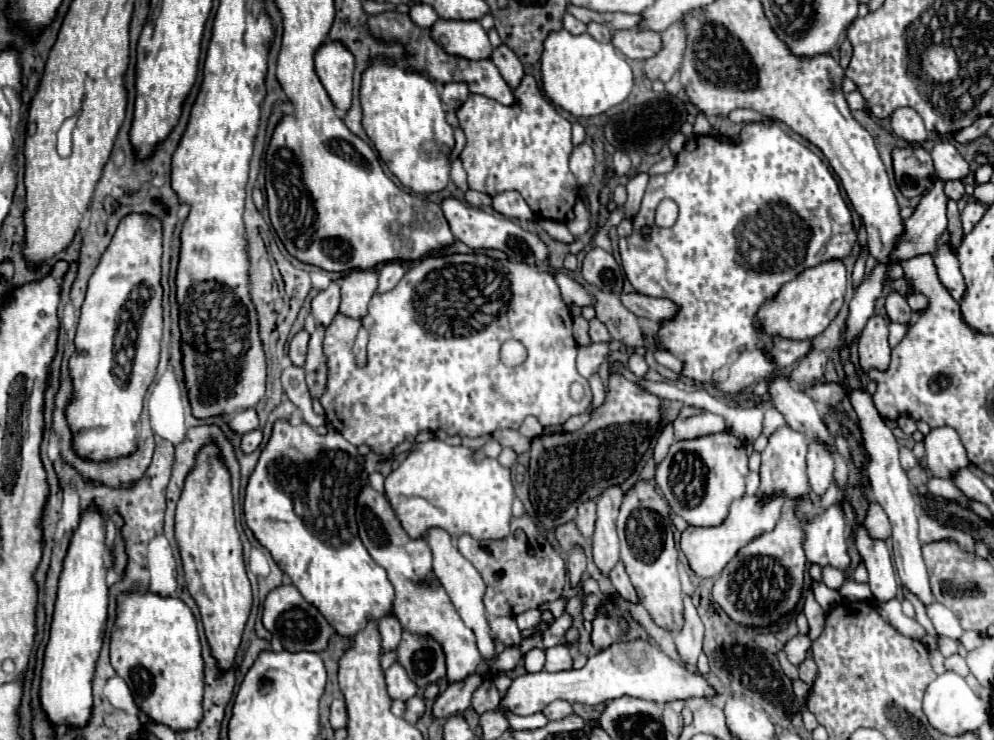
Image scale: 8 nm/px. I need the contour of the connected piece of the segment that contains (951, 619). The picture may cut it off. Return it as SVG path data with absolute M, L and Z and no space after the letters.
M934 601L934 603L926 605L926 615L930 617L930 621L934 623L934 627L940 635L950 637L950 639L958 639L962 635L962 627L960 627L956 615L950 613L950 609L946 609L942 603Z

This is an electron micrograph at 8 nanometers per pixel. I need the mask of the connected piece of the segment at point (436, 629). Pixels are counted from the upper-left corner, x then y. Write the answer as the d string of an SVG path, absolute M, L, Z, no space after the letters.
M366 485L366 489L362 489L362 493L358 495L356 509L356 521L362 543L366 545L368 553L372 553L372 559L386 569L388 579L394 585L394 615L402 623L402 629L434 637L434 641L442 645L442 651L446 653L448 683L456 683L472 675L480 663L476 637L474 631L468 629L460 619L444 587L436 581L432 573L432 553L428 543L424 539L410 539L402 529L400 521L396 519L388 499L382 493L370 489L370 485Z

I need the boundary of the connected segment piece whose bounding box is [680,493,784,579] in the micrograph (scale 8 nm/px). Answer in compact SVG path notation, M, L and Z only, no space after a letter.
M776 493L776 495L744 495L742 499L732 503L732 509L726 517L726 521L718 527L688 527L682 537L680 537L680 549L688 559L690 569L694 571L694 575L706 579L706 577L718 577L720 571L726 567L726 563L746 545L750 543L754 537L758 537L764 531L772 531L778 517L780 517L780 509L784 505L784 495Z

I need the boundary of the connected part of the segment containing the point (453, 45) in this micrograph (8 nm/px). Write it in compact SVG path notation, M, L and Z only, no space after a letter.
M438 19L430 27L430 33L434 33L434 41L438 41L446 53L454 53L456 57L470 57L472 61L490 59L492 45L478 21Z

